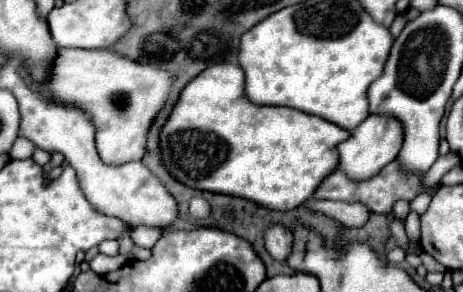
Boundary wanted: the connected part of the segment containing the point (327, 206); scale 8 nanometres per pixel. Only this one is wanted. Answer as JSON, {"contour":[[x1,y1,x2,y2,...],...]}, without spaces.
{"contour":[[309,200,307,202,309,208,319,210,339,222,343,222,345,226,363,226,363,222,367,222,371,210,361,204,361,202,331,202,331,200]]}

